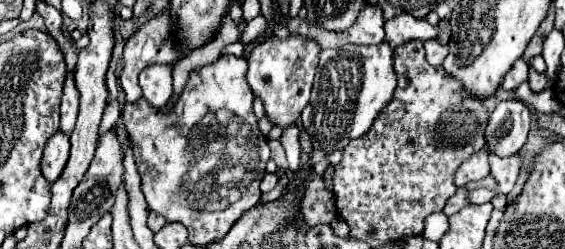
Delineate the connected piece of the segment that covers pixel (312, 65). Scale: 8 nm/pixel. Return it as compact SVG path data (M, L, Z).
M290 34L288 38L268 36L250 50L246 80L252 88L254 98L262 100L266 118L274 126L286 130L288 126L294 126L298 122L302 110L310 100L320 50L322 48L316 44L316 40L300 34Z

